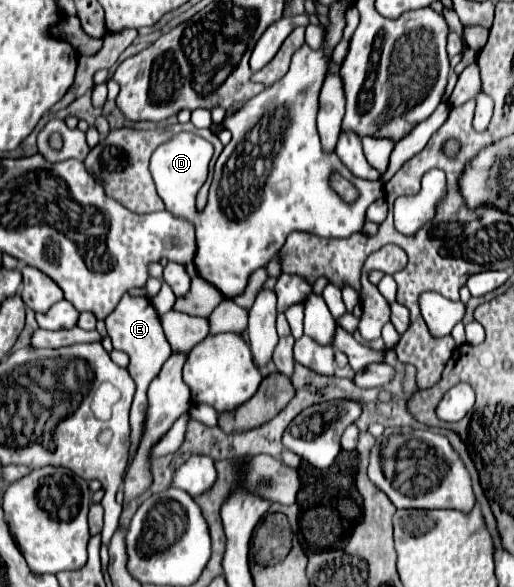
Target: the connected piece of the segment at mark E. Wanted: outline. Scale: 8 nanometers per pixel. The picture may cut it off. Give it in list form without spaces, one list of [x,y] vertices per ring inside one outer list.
[[[130,294],[122,296],[120,304],[106,318],[106,328],[108,328],[108,336],[112,338],[114,348],[122,350],[130,356],[128,374],[136,382],[136,396],[134,396],[134,402],[130,408],[130,450],[128,450],[128,464],[130,464],[130,460],[134,458],[134,452],[138,450],[142,434],[144,434],[144,418],[146,418],[146,408],[148,408],[148,398],[146,398],[148,384],[158,376],[164,360],[172,354],[172,350],[164,336],[158,314],[146,298],[134,298]]]

